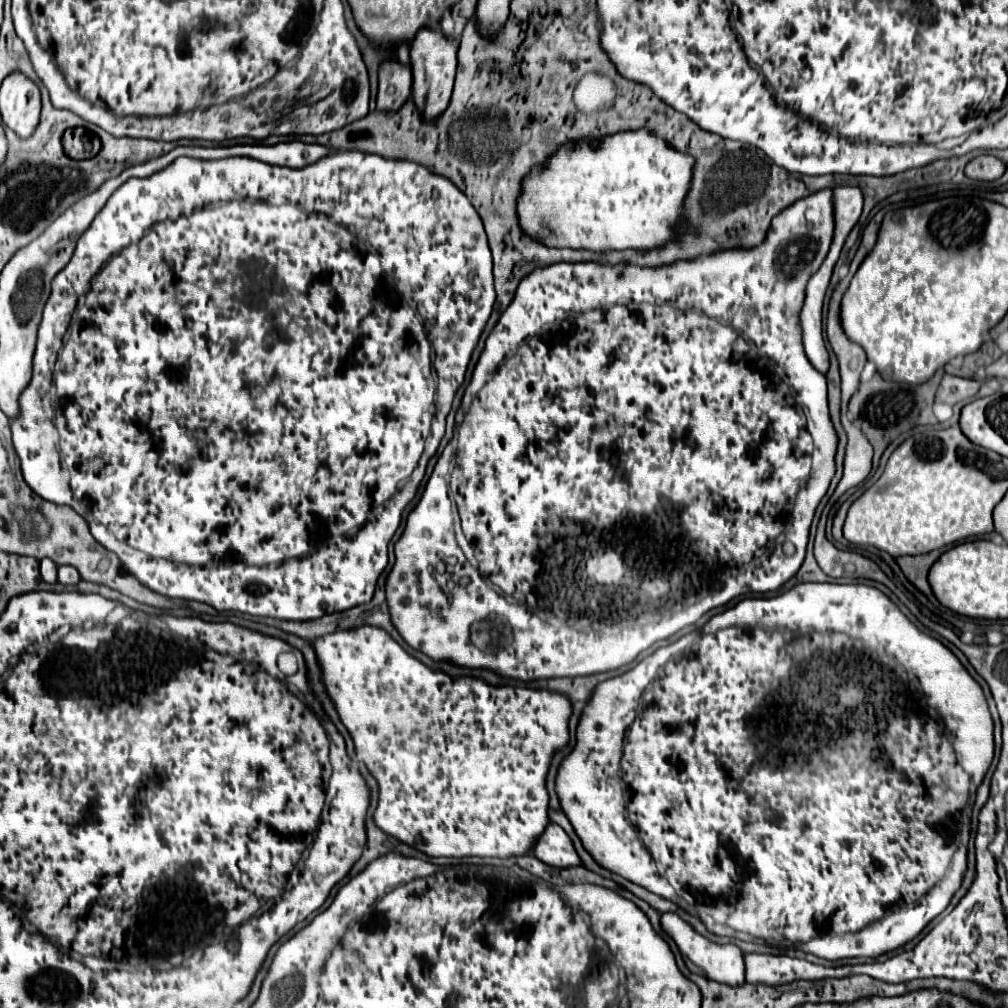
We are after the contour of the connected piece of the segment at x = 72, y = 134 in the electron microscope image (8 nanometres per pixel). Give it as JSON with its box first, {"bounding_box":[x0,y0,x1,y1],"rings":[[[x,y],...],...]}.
{"bounding_box":[63,128,101,160],"rings":[[[75,128],[63,134],[63,148],[65,148],[65,154],[73,160],[87,160],[99,154],[101,140],[91,130]]]}

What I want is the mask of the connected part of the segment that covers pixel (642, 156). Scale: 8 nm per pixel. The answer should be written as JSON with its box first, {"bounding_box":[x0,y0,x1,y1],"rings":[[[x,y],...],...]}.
{"bounding_box":[517,128,699,254],"rings":[[[639,128],[635,132],[617,132],[617,134],[611,134],[611,136],[603,138],[603,140],[577,140],[575,144],[563,144],[563,148],[559,148],[543,164],[537,164],[535,168],[531,168],[531,172],[521,180],[521,194],[519,194],[519,200],[517,200],[519,228],[521,228],[521,232],[525,236],[531,236],[533,240],[547,244],[547,248],[591,250],[591,252],[597,252],[597,254],[605,254],[605,252],[611,252],[611,250],[649,252],[649,250],[663,248],[667,242],[675,242],[683,234],[697,236],[699,228],[695,228],[695,224],[691,224],[683,216],[683,212],[685,212],[685,196],[687,196],[687,192],[691,188],[693,168],[695,168],[695,158],[693,156],[685,156],[685,152],[679,152],[679,150],[671,148],[667,144],[667,140],[663,140],[661,136],[655,136],[655,132],[651,132],[647,128]]]}

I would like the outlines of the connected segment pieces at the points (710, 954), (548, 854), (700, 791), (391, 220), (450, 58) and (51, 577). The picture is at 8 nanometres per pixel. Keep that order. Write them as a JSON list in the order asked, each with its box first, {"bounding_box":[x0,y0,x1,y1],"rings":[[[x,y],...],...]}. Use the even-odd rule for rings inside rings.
[{"bounding_box":[661,912,745,986],"rings":[[[673,912],[661,914],[661,926],[675,940],[675,944],[679,946],[681,956],[683,956],[683,960],[685,960],[685,964],[687,964],[687,968],[691,972],[703,974],[709,980],[723,982],[723,984],[729,984],[729,986],[739,986],[739,984],[745,982],[745,962],[743,962],[745,954],[735,944],[715,944],[715,942],[709,942],[705,936],[695,932],[683,918],[679,918]]]},{"bounding_box":[535,824,583,868],"rings":[[[557,824],[547,826],[535,846],[535,856],[553,868],[573,868],[575,864],[583,864],[571,844],[571,838]]]},{"bounding_box":[557,582,993,960],"rings":[[[801,582],[779,596],[745,598],[735,608],[729,608],[727,612],[713,616],[701,632],[704,634],[701,634],[699,644],[695,644],[693,654],[687,654],[683,650],[683,640],[681,640],[677,646],[667,646],[653,652],[651,656],[643,658],[635,668],[627,670],[621,676],[605,680],[595,688],[589,700],[591,704],[587,704],[585,714],[577,728],[577,746],[563,760],[557,774],[557,794],[561,800],[561,808],[571,820],[583,846],[603,868],[619,876],[625,876],[633,884],[639,884],[653,894],[667,898],[667,888],[675,890],[675,894],[687,902],[687,910],[691,914],[697,914],[705,922],[705,926],[719,936],[735,936],[737,932],[737,939],[759,944],[768,944],[768,940],[775,942],[787,940],[793,944],[793,948],[811,952],[825,960],[841,960],[857,956],[877,958],[913,940],[935,916],[939,916],[949,906],[951,896],[961,886],[961,878],[967,868],[965,844],[951,848],[951,860],[949,860],[951,844],[945,838],[945,828],[949,824],[949,818],[953,818],[955,810],[965,808],[967,800],[971,807],[973,806],[975,790],[981,784],[993,760],[993,720],[981,686],[973,680],[973,676],[963,668],[959,658],[949,648],[945,648],[933,636],[921,632],[881,590],[867,584]],[[905,672],[919,682],[919,688],[927,696],[927,700],[919,692],[915,680],[909,678],[907,686]],[[923,704],[935,708],[943,720],[939,720],[937,714],[935,716],[931,714],[931,720],[927,720]],[[945,726],[955,736],[955,750],[951,746],[949,732],[945,730]],[[955,752],[961,756],[961,766],[967,768],[967,772],[963,772],[963,768],[957,764]],[[624,782],[631,792],[629,804],[626,804]],[[937,882],[941,882],[941,894],[927,894],[929,888],[933,888]]]},{"bounding_box":[11,150,495,620],"rings":[[[331,150],[327,158],[305,168],[271,166],[253,158],[223,158],[211,162],[179,158],[149,178],[129,178],[81,234],[71,262],[53,280],[53,292],[39,324],[33,378],[19,396],[19,414],[11,418],[13,446],[17,456],[21,456],[23,478],[43,500],[67,504],[83,516],[93,538],[113,552],[131,576],[157,594],[197,600],[215,610],[237,610],[279,620],[315,620],[331,612],[359,606],[371,600],[377,578],[387,566],[387,546],[399,528],[401,514],[415,498],[427,462],[435,456],[445,436],[443,418],[451,412],[453,398],[465,380],[471,354],[493,310],[495,288],[491,270],[493,260],[487,236],[469,198],[451,180],[435,176],[435,172],[417,162],[391,160],[359,150]],[[394,274],[403,292],[413,292],[416,310],[399,292],[395,280],[385,278]],[[283,288],[287,288],[287,300],[295,294],[297,300],[277,302],[279,290]],[[415,326],[427,328],[427,340],[431,338],[429,346],[435,354],[437,388],[431,370],[425,368],[421,376],[415,374],[419,346],[415,332],[421,332]],[[409,476],[407,488],[397,492],[399,484]]]},{"bounding_box":[411,28,459,118],"rings":[[[421,28],[413,42],[411,42],[411,70],[413,76],[411,98],[423,116],[435,118],[439,116],[451,98],[453,80],[455,80],[455,66],[457,66],[457,50],[459,40],[449,38],[437,30]]]},{"bounding_box":[41,558,57,584],"rings":[[[49,558],[41,560],[41,576],[43,576],[43,580],[47,584],[55,584],[57,582],[57,566]]]}]

